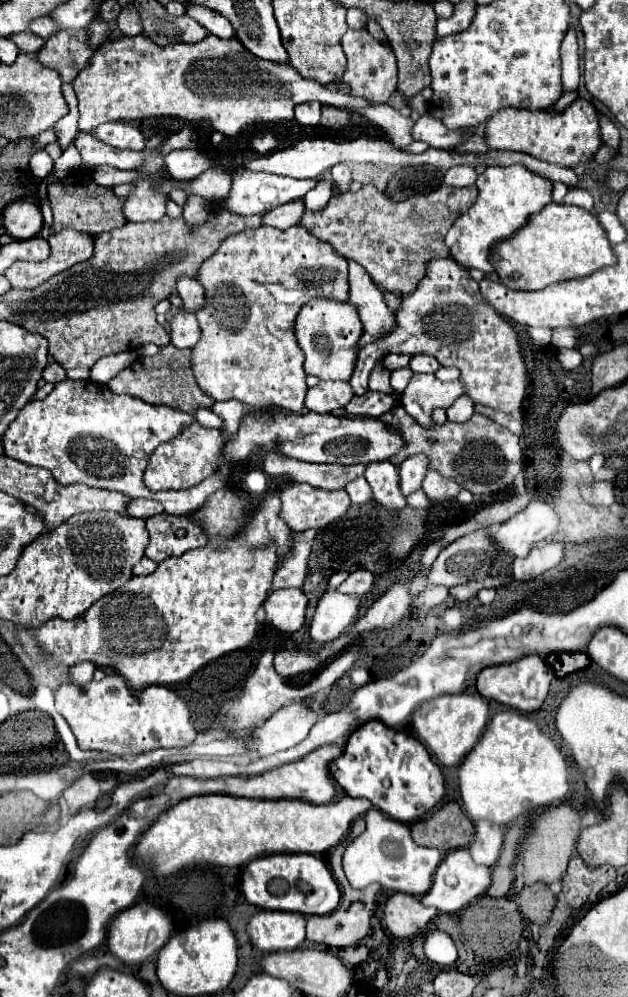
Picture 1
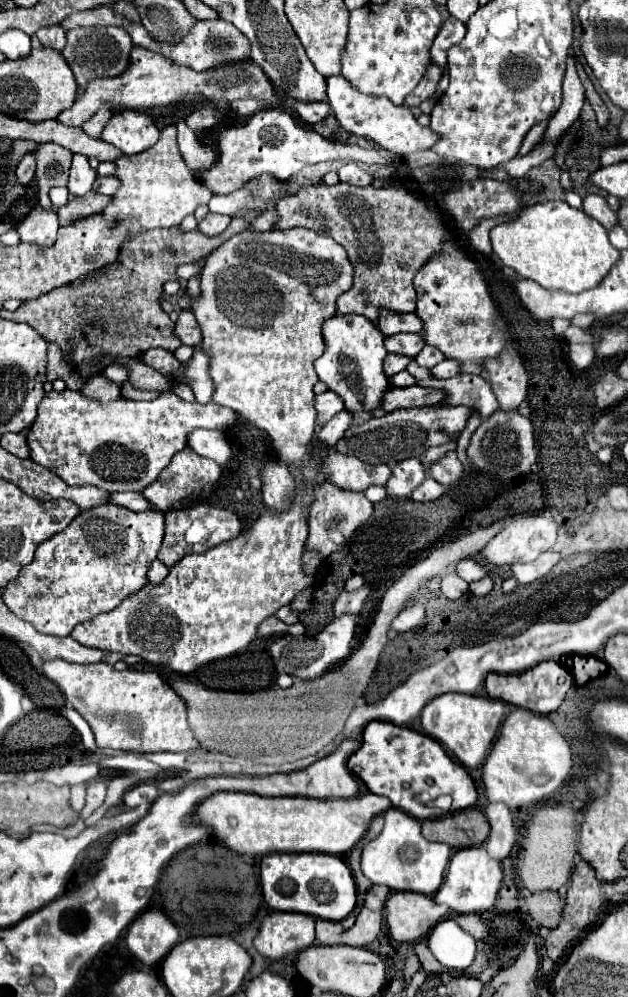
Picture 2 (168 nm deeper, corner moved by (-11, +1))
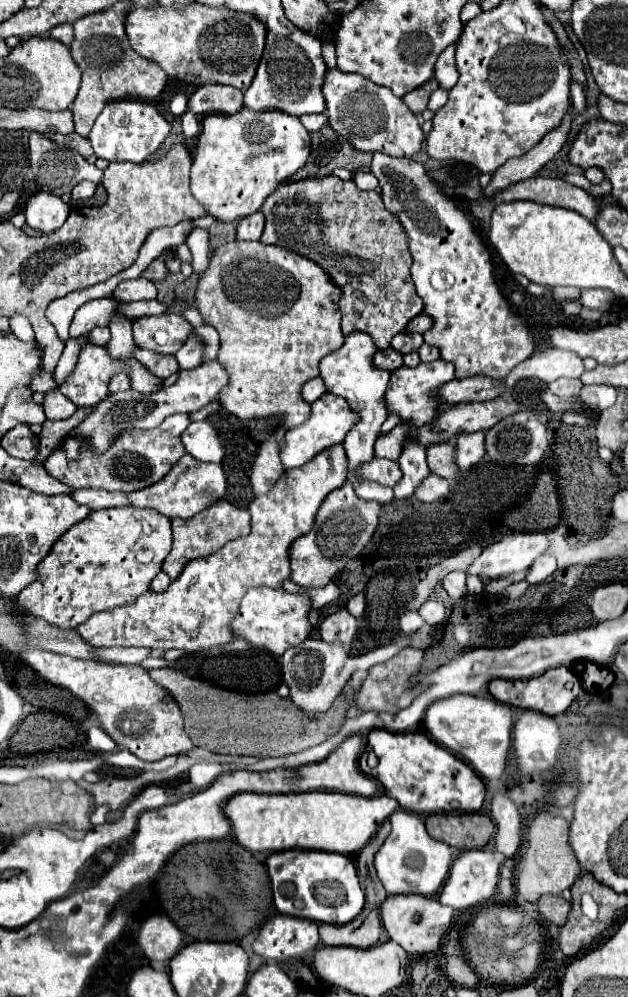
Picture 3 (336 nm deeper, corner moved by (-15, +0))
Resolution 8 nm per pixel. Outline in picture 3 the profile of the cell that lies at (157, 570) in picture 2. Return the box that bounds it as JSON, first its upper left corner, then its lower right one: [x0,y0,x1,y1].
[150,571,170,593]

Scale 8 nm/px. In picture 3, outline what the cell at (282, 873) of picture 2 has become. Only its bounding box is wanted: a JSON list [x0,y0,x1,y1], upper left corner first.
[266,851,364,925]

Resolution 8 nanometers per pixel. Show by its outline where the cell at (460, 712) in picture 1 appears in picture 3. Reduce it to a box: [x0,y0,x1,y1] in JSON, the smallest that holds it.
[426,695,512,779]

